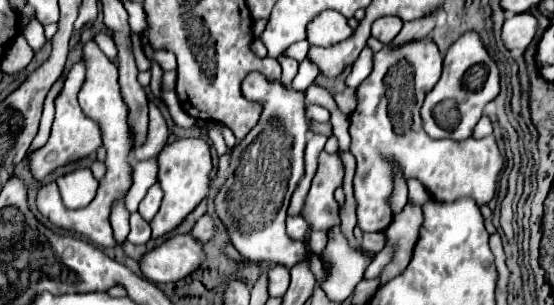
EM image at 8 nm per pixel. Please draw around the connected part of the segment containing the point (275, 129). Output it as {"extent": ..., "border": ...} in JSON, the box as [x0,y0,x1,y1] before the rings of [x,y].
{"extent":[212,72,326,286],"border":[[[250,72],[242,82],[242,94],[250,102],[258,102],[262,112],[258,124],[236,144],[236,148],[228,148],[226,142],[212,142],[218,156],[230,154],[232,174],[214,198],[214,214],[226,228],[236,250],[244,254],[250,250],[268,250],[268,258],[274,260],[274,264],[286,264],[288,268],[310,260],[310,270],[320,286],[326,280],[320,258],[314,252],[306,252],[308,248],[302,242],[294,242],[286,236],[288,202],[304,176],[304,146],[308,132],[304,92],[284,86],[280,80],[268,80],[260,72]]]}

